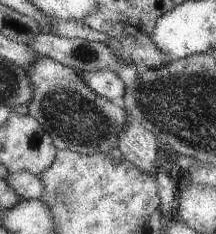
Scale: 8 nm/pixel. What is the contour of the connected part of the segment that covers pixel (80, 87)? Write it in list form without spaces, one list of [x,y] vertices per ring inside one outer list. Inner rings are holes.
[[[37,57],[25,71],[32,86],[31,101],[26,105],[28,115],[51,137],[53,147],[81,155],[105,154],[118,147],[119,133],[125,129],[129,117],[119,103],[99,97],[87,87],[76,70],[64,67],[49,57]]]

